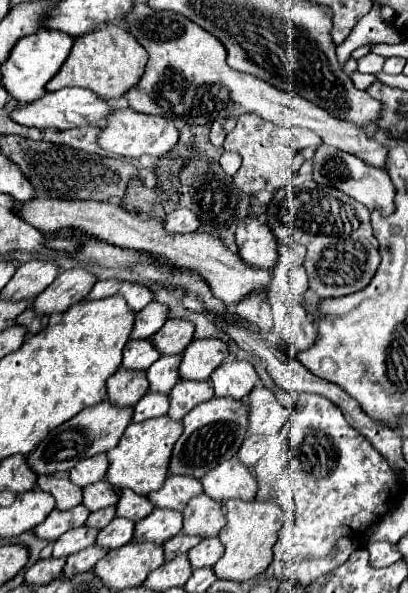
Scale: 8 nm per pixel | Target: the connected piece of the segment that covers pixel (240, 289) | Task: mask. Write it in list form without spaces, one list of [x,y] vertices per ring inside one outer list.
[[[35,197],[29,203],[17,201],[17,213],[27,223],[31,223],[33,227],[37,227],[39,231],[43,231],[47,235],[53,235],[61,227],[73,227],[73,229],[79,229],[87,235],[103,239],[105,243],[157,255],[161,259],[161,263],[193,269],[205,279],[205,283],[211,287],[213,295],[217,299],[221,299],[225,305],[235,305],[243,297],[247,297],[251,291],[259,291],[259,289],[267,291],[271,285],[269,271],[249,267],[247,263],[243,263],[243,259],[239,255],[227,251],[227,247],[219,239],[215,239],[207,233],[189,233],[189,235],[165,233],[161,219],[149,219],[149,217],[141,217],[137,213],[125,211],[119,203],[65,201],[65,199]]]

